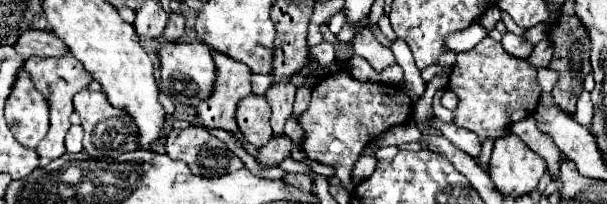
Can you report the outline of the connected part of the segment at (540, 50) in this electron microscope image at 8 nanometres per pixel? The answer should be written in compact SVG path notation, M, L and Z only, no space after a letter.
M543 39L539 45L535 45L531 57L529 57L529 63L539 69L539 67L547 67L549 61L551 61L551 55L553 55L553 47L551 47L551 41L549 39Z

